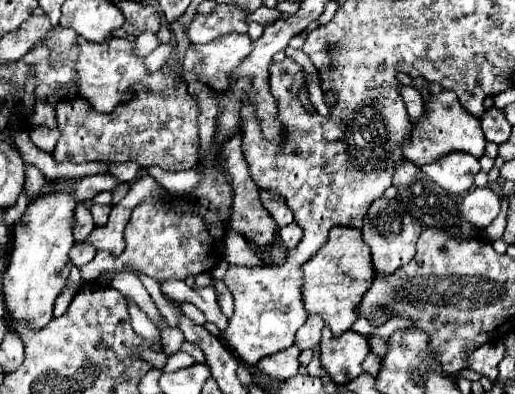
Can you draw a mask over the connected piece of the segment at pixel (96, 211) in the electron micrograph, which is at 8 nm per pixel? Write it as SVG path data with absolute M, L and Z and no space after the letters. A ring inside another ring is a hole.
M92 205L90 207L90 213L94 217L94 223L96 225L104 225L108 221L108 213L110 213L112 205Z

